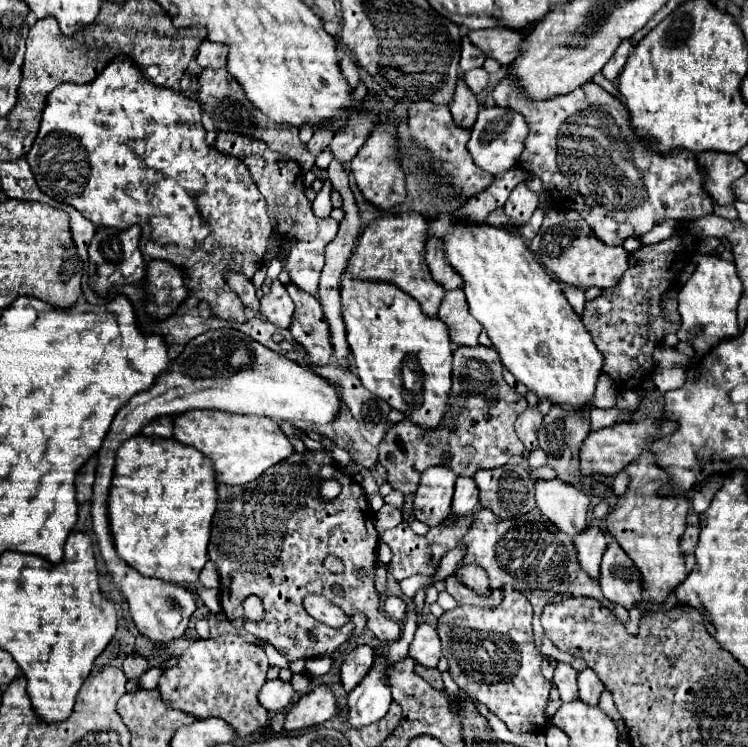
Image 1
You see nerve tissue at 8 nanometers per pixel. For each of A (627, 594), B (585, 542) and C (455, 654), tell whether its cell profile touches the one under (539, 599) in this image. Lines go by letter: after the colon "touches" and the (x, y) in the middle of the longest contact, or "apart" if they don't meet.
A: touches (602, 592)
B: touches (579, 563)
C: touches (528, 600)

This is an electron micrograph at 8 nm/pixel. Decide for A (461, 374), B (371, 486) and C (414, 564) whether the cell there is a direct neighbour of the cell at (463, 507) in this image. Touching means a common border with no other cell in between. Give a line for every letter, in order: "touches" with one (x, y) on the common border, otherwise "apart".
A: touches (465, 475)
B: apart
C: touches (462, 514)

